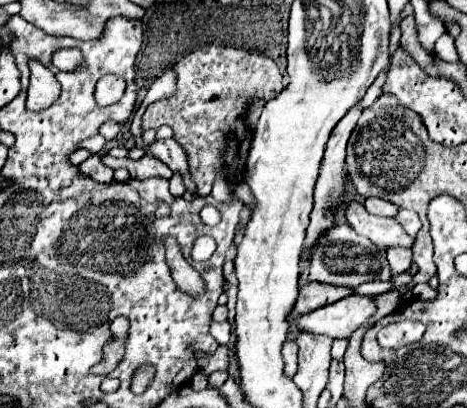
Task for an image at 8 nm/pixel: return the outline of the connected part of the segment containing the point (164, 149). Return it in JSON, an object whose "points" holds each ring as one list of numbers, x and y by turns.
{"points":[[157,139,153,145,147,147,147,153,155,155,157,159,161,159,165,165,169,165,169,169,173,173,179,173,185,181,185,189,197,197,197,187,191,179,191,173,189,173,189,163,187,163,187,153,185,149,175,141,175,139]]}

